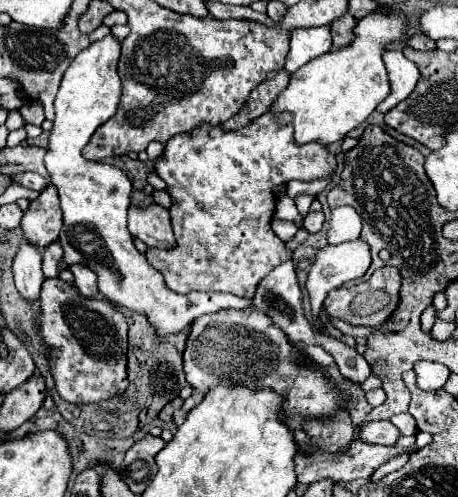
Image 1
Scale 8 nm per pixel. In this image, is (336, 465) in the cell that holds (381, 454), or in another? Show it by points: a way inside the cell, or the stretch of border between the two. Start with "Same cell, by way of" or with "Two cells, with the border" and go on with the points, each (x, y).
Same cell, by way of (358, 461)

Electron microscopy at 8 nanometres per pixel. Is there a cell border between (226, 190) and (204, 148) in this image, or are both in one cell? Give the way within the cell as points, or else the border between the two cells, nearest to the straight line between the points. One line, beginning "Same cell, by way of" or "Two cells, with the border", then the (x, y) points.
Same cell, by way of (222, 179)

